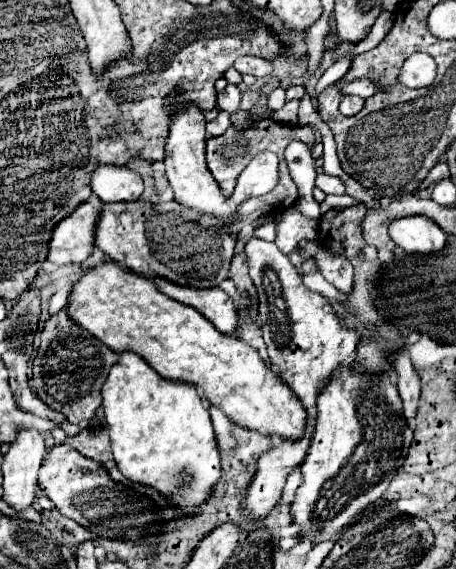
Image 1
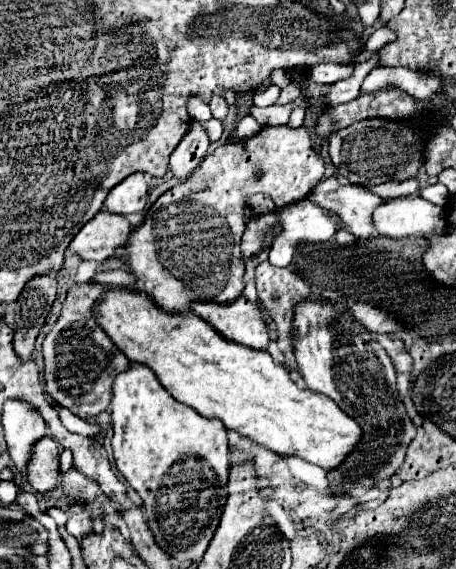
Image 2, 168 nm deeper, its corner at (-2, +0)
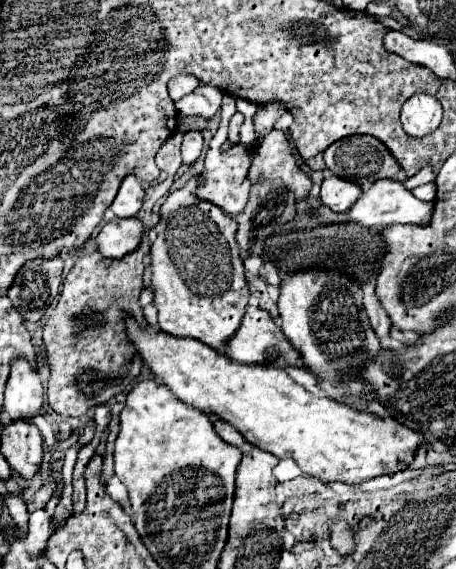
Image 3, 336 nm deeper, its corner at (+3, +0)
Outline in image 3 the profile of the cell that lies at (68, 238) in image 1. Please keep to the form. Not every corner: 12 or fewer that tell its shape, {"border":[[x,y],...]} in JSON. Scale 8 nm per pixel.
{"border":[[114,217],[96,235],[104,257],[140,247],[144,223]]}

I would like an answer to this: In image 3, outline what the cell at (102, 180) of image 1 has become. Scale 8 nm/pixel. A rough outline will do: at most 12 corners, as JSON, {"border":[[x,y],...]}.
{"border":[[134,175],[124,177],[110,209],[134,217],[144,189]]}

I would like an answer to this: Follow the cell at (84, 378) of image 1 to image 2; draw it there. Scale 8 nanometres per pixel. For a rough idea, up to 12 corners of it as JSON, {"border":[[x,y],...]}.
{"border":[[71,285],[43,341],[45,391],[81,419],[129,359],[95,323],[105,287]]}

